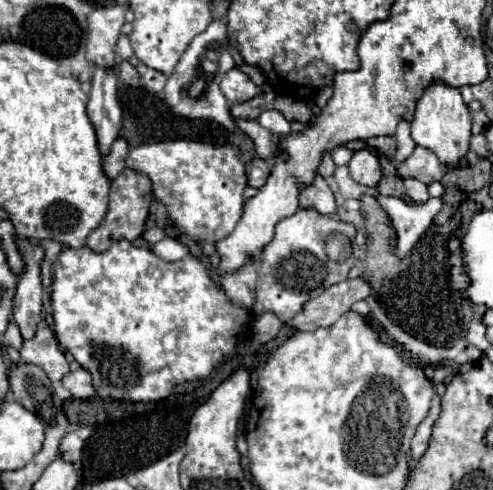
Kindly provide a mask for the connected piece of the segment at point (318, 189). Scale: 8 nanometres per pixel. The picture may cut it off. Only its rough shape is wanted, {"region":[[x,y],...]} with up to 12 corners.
{"region":[[321,176],[301,190],[299,204],[319,214],[337,212],[333,192]]}

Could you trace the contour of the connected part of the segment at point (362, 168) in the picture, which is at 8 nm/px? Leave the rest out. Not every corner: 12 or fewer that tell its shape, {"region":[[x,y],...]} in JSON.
{"region":[[357,150],[349,160],[355,182],[377,186],[381,180],[379,158]]}

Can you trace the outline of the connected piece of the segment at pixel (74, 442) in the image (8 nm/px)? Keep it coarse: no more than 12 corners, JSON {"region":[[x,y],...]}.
{"region":[[73,432],[65,434],[59,456],[77,462],[83,456],[83,440]]}

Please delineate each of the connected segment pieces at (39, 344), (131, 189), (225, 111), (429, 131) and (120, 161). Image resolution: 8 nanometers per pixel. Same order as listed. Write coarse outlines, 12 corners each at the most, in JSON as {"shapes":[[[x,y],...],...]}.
{"shapes":[[[49,326],[23,342],[21,360],[43,368],[51,382],[69,364]],[[125,168],[109,212],[87,238],[93,252],[145,230],[151,180]],[[227,22],[191,40],[165,92],[179,116],[243,134],[219,90],[235,68]],[[435,82],[417,102],[411,136],[457,164],[469,152],[471,112]],[[125,138],[111,144],[103,156],[103,170],[111,180],[123,170],[129,144]]]}

